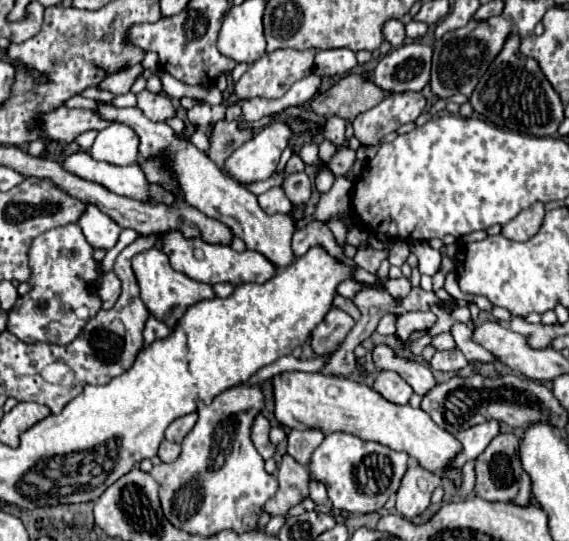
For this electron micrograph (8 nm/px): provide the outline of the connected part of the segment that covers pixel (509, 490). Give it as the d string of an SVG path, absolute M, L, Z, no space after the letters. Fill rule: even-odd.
M499 434L491 440L491 444L477 456L475 460L475 496L489 502L513 502L519 506L527 506L531 500L531 484L529 476L521 466L515 466L515 454L519 450L519 438L515 434ZM527 486L527 494L521 494L521 488Z

